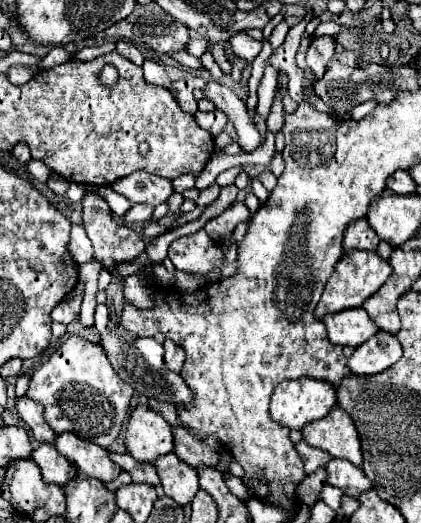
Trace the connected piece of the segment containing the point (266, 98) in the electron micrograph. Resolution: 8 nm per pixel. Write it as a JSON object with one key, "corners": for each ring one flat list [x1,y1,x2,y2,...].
{"corners":[[266,59,264,61,264,77,258,85,258,113,262,115,262,119,268,117,268,111,272,107,272,101,276,95,276,77,278,77,278,71]]}

